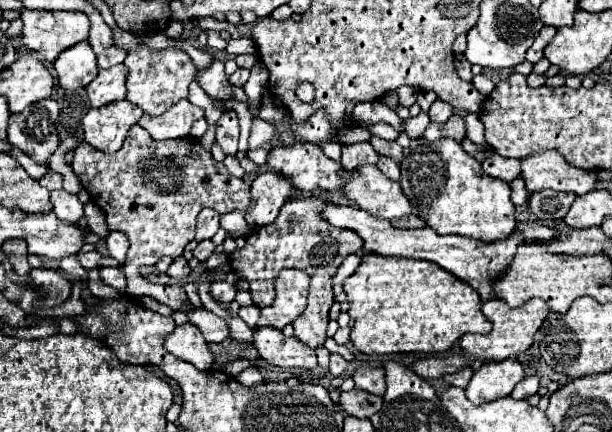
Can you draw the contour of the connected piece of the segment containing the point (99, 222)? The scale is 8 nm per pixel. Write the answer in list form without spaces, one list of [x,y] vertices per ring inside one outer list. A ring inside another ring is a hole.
[[[90,202],[90,204],[84,206],[84,218],[86,218],[88,230],[92,230],[94,234],[104,238],[110,232],[110,228],[106,226],[106,220],[104,220],[104,212],[96,204]]]

